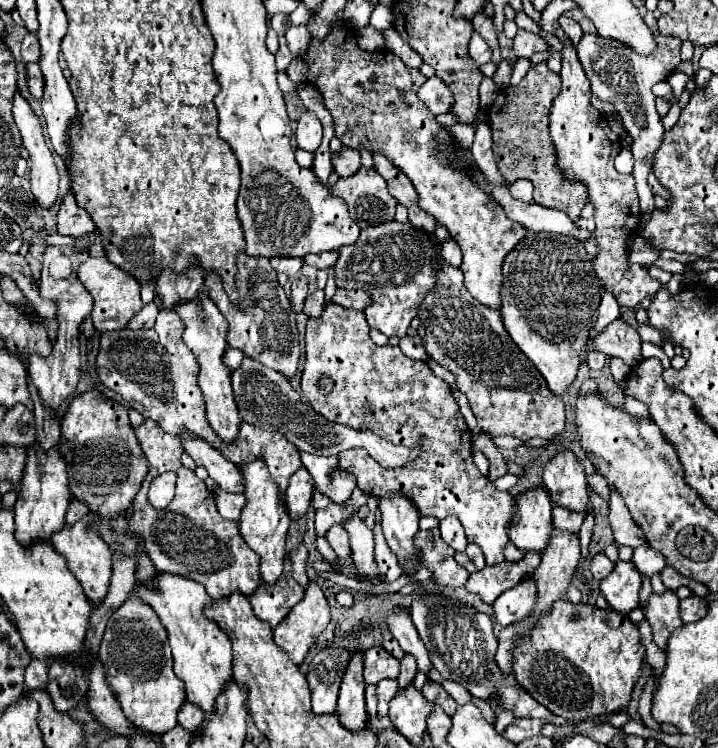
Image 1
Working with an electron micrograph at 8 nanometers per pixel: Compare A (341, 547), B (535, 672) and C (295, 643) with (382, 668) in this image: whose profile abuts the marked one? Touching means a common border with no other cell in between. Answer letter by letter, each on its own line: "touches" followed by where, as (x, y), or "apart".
A: apart
B: apart
C: apart

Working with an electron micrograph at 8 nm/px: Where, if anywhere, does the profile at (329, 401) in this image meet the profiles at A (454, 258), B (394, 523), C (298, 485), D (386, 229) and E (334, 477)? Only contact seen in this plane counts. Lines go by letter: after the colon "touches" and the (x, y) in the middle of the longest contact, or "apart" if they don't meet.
A: apart
B: touches (408, 498)
C: apart
D: touches (366, 319)
E: touches (347, 470)

